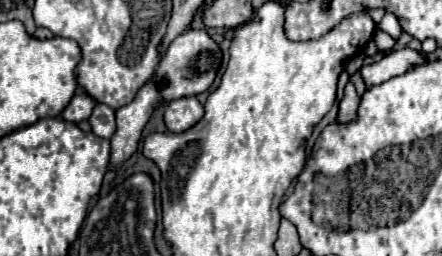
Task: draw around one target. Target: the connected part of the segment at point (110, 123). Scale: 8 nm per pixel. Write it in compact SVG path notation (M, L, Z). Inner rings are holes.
M96 104L92 116L88 118L92 132L100 138L110 138L116 132L116 118L114 118L114 110L106 104Z

